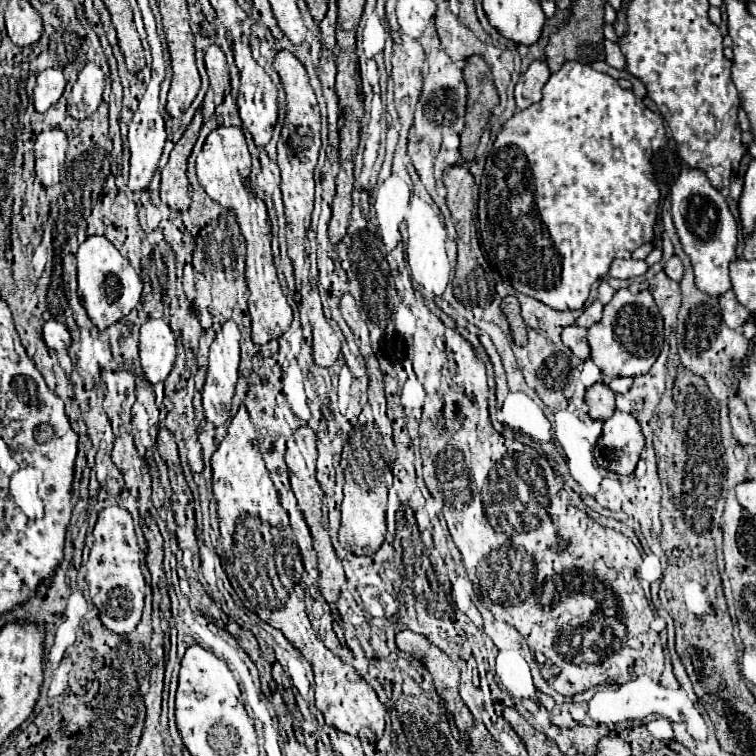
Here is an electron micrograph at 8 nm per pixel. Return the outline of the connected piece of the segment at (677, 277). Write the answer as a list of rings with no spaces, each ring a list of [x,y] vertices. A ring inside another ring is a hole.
[[[671,257],[667,263],[665,263],[665,273],[667,273],[667,277],[669,279],[673,279],[673,281],[681,281],[681,277],[683,277],[683,265],[681,265],[681,261],[679,261],[679,257]]]

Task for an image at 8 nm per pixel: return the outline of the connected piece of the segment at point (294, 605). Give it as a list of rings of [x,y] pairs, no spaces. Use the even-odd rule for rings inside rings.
[[[297,581],[289,583],[289,597],[281,601],[279,609],[257,609],[257,615],[269,623],[271,627],[279,629],[299,651],[301,655],[311,663],[315,673],[315,705],[325,715],[325,721],[349,735],[357,735],[363,740],[377,741],[377,735],[383,733],[385,727],[385,705],[377,699],[375,689],[345,661],[341,661],[335,653],[331,653],[313,633],[313,627],[305,613],[305,591],[303,585]],[[367,725],[367,727],[363,727]],[[360,729],[360,730],[359,730]],[[373,729],[377,735],[372,732]]]

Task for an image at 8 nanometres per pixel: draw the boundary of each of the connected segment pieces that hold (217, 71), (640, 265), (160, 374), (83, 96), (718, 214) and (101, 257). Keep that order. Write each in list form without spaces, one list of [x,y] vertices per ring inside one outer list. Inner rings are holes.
[[[211,45],[205,53],[205,67],[211,81],[211,91],[215,95],[215,105],[219,105],[225,97],[225,93],[231,91],[229,83],[229,67],[225,61],[225,55],[219,45]]]
[[[615,259],[609,269],[609,275],[615,279],[631,279],[645,273],[647,273],[647,263],[635,259]]]
[[[149,319],[141,325],[139,355],[145,379],[149,383],[155,385],[169,375],[177,357],[177,341],[167,321]]]
[[[87,63],[87,65],[81,69],[81,73],[79,73],[79,77],[77,77],[77,83],[73,85],[73,91],[71,91],[69,99],[67,99],[67,103],[69,103],[69,105],[67,105],[67,111],[69,111],[75,119],[87,119],[89,115],[93,115],[93,113],[97,111],[99,103],[103,101],[103,99],[101,99],[103,89],[105,89],[105,73],[101,71],[101,67],[99,67],[97,63]]]
[[[683,169],[675,185],[671,187],[671,215],[683,245],[683,251],[691,259],[695,271],[695,285],[699,291],[721,297],[731,289],[729,265],[737,259],[737,223],[729,213],[723,195],[709,185],[709,179],[701,169]]]
[[[87,237],[87,241],[77,251],[77,277],[81,303],[87,309],[89,319],[99,331],[115,325],[119,319],[129,315],[137,307],[143,291],[143,281],[131,263],[113,247],[105,237]]]

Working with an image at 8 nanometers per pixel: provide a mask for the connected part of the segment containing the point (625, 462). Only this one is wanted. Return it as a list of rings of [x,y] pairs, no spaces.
[[[615,411],[603,421],[603,433],[595,445],[595,461],[619,475],[633,473],[645,445],[641,427],[631,413]]]

